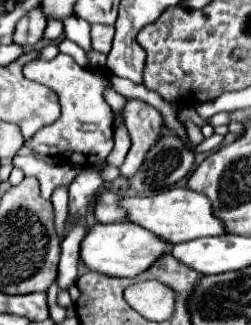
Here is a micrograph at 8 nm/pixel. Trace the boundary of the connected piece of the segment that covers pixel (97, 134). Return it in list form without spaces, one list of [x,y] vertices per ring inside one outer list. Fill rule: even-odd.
[[[59,54],[55,60],[33,60],[23,68],[29,80],[49,86],[57,92],[59,102],[63,104],[63,112],[59,120],[41,128],[27,146],[43,156],[61,154],[69,164],[75,166],[93,166],[99,160],[105,160],[111,152],[109,142],[113,140],[113,110],[105,102],[103,92],[111,88],[111,74],[105,70],[81,68],[71,56]]]

